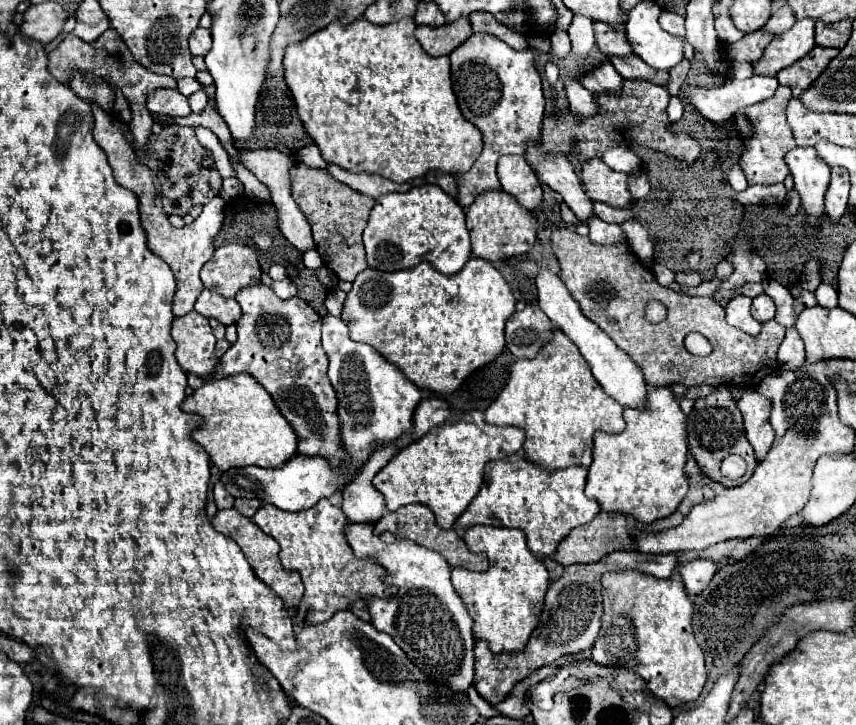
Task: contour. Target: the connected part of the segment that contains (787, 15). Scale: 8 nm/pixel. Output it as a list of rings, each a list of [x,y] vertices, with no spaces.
[[[782,6],[782,8],[778,10],[778,14],[772,14],[772,16],[768,18],[768,22],[766,22],[760,30],[770,32],[770,34],[782,34],[782,32],[790,30],[794,22],[796,22],[796,18],[794,18],[792,10],[790,10],[788,6]]]

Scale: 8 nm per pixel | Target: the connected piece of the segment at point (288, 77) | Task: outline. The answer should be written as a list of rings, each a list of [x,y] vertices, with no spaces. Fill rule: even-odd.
[[[356,18],[354,24],[342,24],[340,20],[334,20],[332,24],[328,24],[326,28],[310,34],[308,38],[288,44],[286,54],[284,54],[284,80],[286,86],[290,88],[294,102],[296,102],[296,110],[298,116],[306,128],[306,132],[312,136],[312,140],[316,142],[316,146],[320,148],[322,156],[326,162],[330,164],[338,164],[344,170],[354,170],[354,172],[370,172],[370,174],[382,174],[386,178],[390,178],[392,182],[406,182],[418,176],[424,176],[430,170],[440,170],[446,174],[460,174],[466,172],[468,168],[472,168],[472,164],[476,162],[476,158],[482,152],[482,134],[466,122],[466,118],[462,116],[456,96],[452,92],[452,80],[450,80],[450,60],[448,56],[430,56],[424,52],[424,48],[420,46],[420,42],[414,36],[414,20],[412,18],[402,18],[396,24],[386,24],[386,26],[378,26],[368,22],[366,18]]]

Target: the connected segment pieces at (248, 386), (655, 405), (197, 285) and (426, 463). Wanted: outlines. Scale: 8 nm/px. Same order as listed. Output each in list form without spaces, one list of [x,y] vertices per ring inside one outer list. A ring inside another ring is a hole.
[[[250,374],[204,382],[202,388],[184,400],[182,410],[204,418],[204,426],[192,436],[222,472],[242,466],[278,468],[298,452],[298,434],[282,416],[274,398]]]
[[[668,386],[648,392],[644,408],[624,408],[626,430],[620,434],[596,432],[594,434],[594,460],[588,468],[586,494],[594,498],[606,512],[632,514],[636,520],[650,524],[658,518],[670,516],[682,502],[688,492],[688,480],[684,474],[684,464],[688,456],[688,438],[686,438],[686,414],[680,408],[680,402]]]
[[[92,102],[90,106],[92,106],[92,114],[94,114],[94,130],[92,130],[94,140],[108,154],[108,162],[114,170],[116,182],[120,182],[120,186],[136,192],[136,196],[140,200],[140,220],[142,220],[142,226],[146,230],[146,236],[148,236],[148,248],[154,254],[158,254],[172,268],[172,272],[178,280],[178,292],[174,296],[174,314],[184,316],[184,314],[194,310],[194,302],[200,296],[200,292],[204,290],[198,274],[200,274],[200,268],[204,266],[204,262],[208,262],[214,254],[214,242],[212,240],[224,222],[224,200],[220,196],[212,198],[204,206],[204,210],[200,212],[198,220],[194,220],[192,224],[188,224],[184,228],[174,228],[162,210],[160,180],[156,178],[156,174],[148,166],[138,162],[132,146],[128,144],[128,140],[124,136],[124,130],[122,130],[124,124],[118,118],[114,118],[112,114],[108,114],[106,110],[102,110],[100,106],[96,106],[96,102]]]
[[[482,410],[452,414],[444,424],[432,428],[420,440],[402,448],[372,480],[386,498],[386,508],[396,512],[400,506],[420,502],[436,514],[440,528],[452,528],[458,516],[476,498],[482,486],[484,464],[516,454],[524,444],[520,426],[494,426],[484,422]]]

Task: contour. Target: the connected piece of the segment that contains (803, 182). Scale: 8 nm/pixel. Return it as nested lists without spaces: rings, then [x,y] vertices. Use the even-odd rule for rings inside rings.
[[[796,146],[784,156],[790,174],[794,176],[794,190],[802,198],[802,208],[806,210],[812,226],[816,226],[818,216],[824,212],[824,192],[830,180],[830,168],[816,158],[814,148]]]

